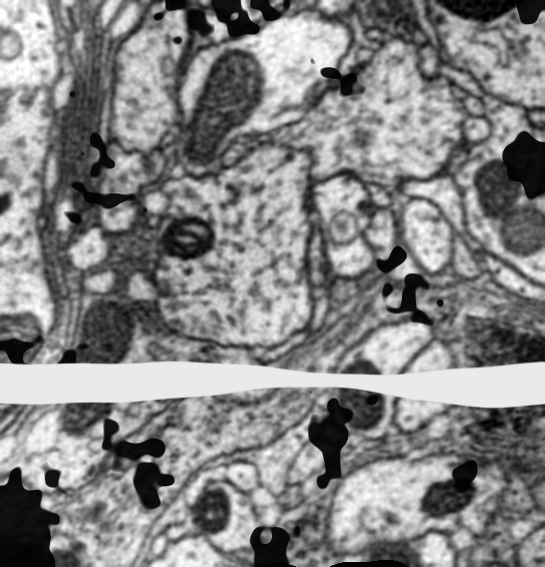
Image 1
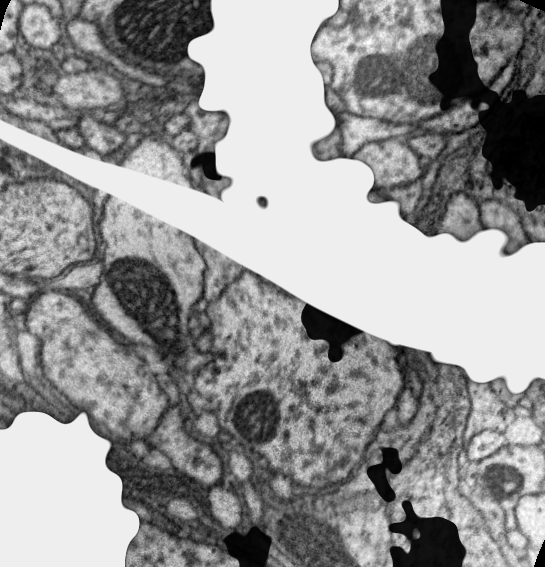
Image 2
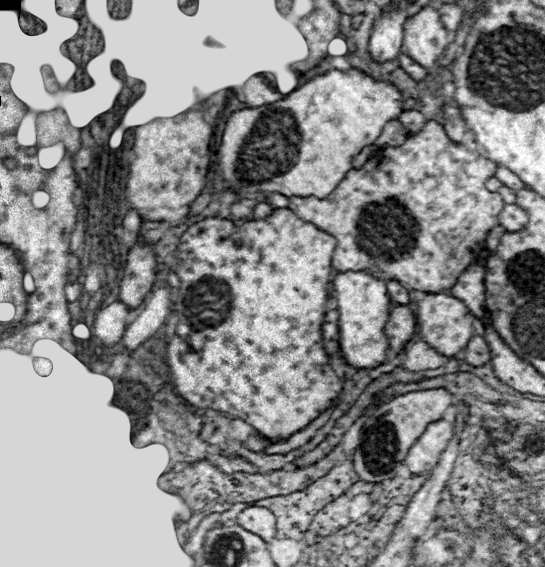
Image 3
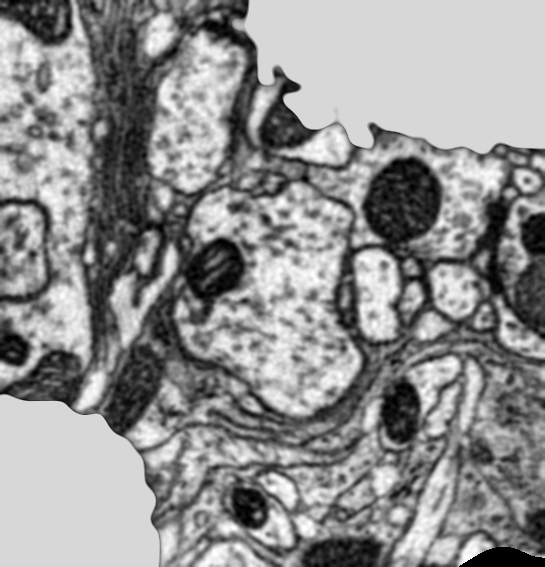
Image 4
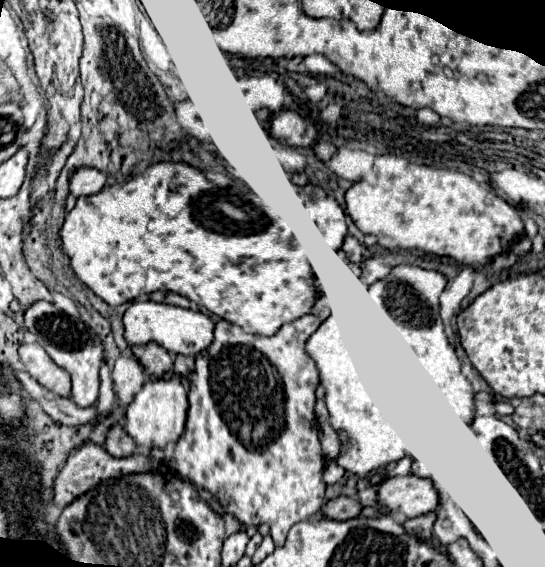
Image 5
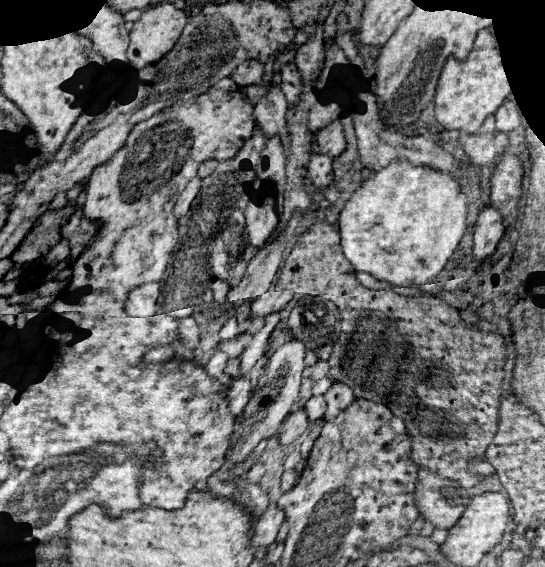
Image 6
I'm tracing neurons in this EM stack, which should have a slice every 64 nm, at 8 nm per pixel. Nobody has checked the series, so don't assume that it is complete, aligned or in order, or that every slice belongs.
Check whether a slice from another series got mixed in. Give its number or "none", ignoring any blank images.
6

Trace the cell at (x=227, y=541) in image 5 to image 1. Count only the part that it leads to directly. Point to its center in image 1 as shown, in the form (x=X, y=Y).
(x=477, y=129)

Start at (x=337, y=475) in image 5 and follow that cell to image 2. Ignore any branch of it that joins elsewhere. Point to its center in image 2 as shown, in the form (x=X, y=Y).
(x=174, y=126)

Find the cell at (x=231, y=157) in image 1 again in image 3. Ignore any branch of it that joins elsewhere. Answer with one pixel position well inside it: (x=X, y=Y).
(x=243, y=210)

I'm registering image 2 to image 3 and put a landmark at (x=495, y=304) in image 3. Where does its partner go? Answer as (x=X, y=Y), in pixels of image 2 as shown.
(x=389, y=113)

